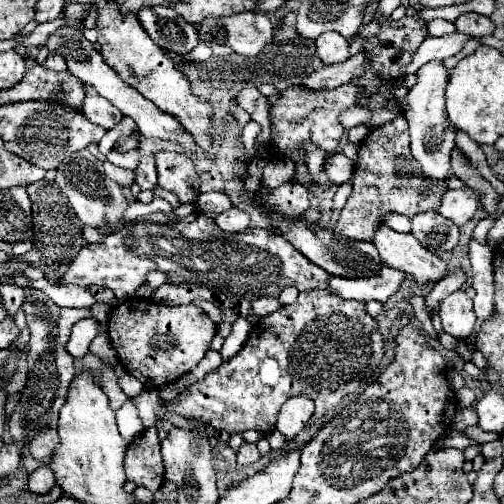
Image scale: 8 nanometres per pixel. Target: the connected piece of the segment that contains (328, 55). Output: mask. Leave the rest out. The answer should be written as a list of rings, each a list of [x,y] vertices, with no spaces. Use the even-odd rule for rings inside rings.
[[[321,33],[321,37],[315,39],[317,55],[323,59],[323,63],[333,65],[339,61],[345,61],[349,57],[349,39],[341,37],[339,33]]]

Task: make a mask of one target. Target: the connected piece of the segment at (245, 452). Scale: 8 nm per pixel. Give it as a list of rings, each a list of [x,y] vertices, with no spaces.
[[[243,443],[241,449],[237,451],[237,463],[239,465],[251,465],[255,461],[259,461],[259,449],[255,443]]]

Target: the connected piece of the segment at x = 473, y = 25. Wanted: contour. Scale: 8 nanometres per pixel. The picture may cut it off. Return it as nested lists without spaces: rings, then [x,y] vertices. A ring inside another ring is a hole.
[[[463,13],[459,15],[459,19],[455,19],[455,27],[461,33],[469,33],[473,37],[485,37],[493,33],[493,23],[489,21],[489,17],[479,15],[479,13]]]

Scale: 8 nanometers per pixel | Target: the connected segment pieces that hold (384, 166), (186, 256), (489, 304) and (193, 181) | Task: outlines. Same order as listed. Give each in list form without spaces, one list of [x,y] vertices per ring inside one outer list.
[[[399,113],[393,121],[389,121],[389,125],[373,129],[363,139],[353,169],[353,191],[339,213],[335,231],[355,241],[371,241],[377,225],[383,223],[383,217],[387,213],[401,213],[413,217],[421,211],[437,211],[441,205],[441,197],[447,191],[447,181],[439,181],[431,189],[423,187],[425,177],[421,175],[421,169],[417,169],[417,161],[413,161],[409,149],[407,121],[403,113]]]
[[[149,213],[133,223],[123,225],[119,231],[109,233],[103,243],[91,243],[69,263],[69,269],[59,277],[61,285],[103,285],[113,289],[119,299],[131,297],[133,291],[145,283],[145,275],[151,269],[167,273],[169,283],[193,283],[213,291],[223,291],[231,297],[245,297],[253,301],[261,295],[279,297],[287,285],[295,285],[299,291],[329,289],[333,295],[359,301],[381,301],[385,303],[395,295],[405,281],[405,273],[381,265],[381,273],[367,279],[345,279],[335,277],[319,269],[307,257],[303,257],[291,243],[281,235],[267,229],[249,227],[243,233],[223,233],[215,221],[205,215],[175,217],[173,213]]]
[[[475,240],[468,244],[468,254],[472,267],[472,287],[477,291],[473,303],[475,303],[475,315],[477,325],[481,327],[485,319],[489,319],[495,311],[494,307],[494,251],[487,245],[482,245]]]
[[[159,151],[155,155],[159,187],[171,191],[181,203],[195,203],[199,191],[199,177],[193,159],[177,151]]]

